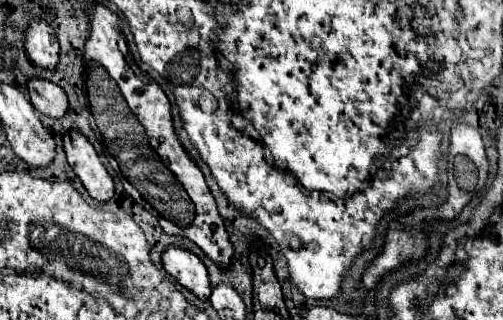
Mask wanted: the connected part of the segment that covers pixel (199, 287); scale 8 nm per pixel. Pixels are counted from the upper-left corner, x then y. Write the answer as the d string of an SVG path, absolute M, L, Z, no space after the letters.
M168 245L162 253L162 265L168 275L172 275L180 285L192 291L198 299L210 297L210 281L204 263L188 249Z

